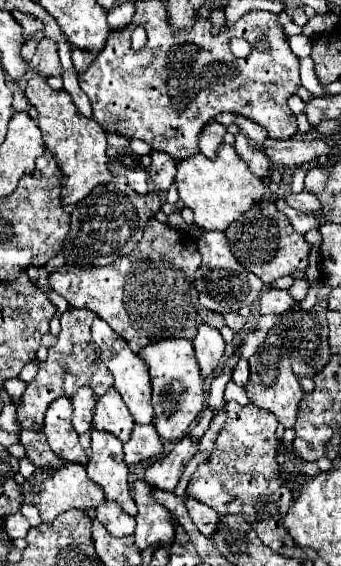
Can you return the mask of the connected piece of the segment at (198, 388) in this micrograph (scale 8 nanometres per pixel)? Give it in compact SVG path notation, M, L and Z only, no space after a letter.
M159 339L141 349L141 359L145 359L151 375L151 405L155 409L153 425L161 439L181 439L185 431L197 421L205 403L205 379L201 377L195 349L189 339Z

